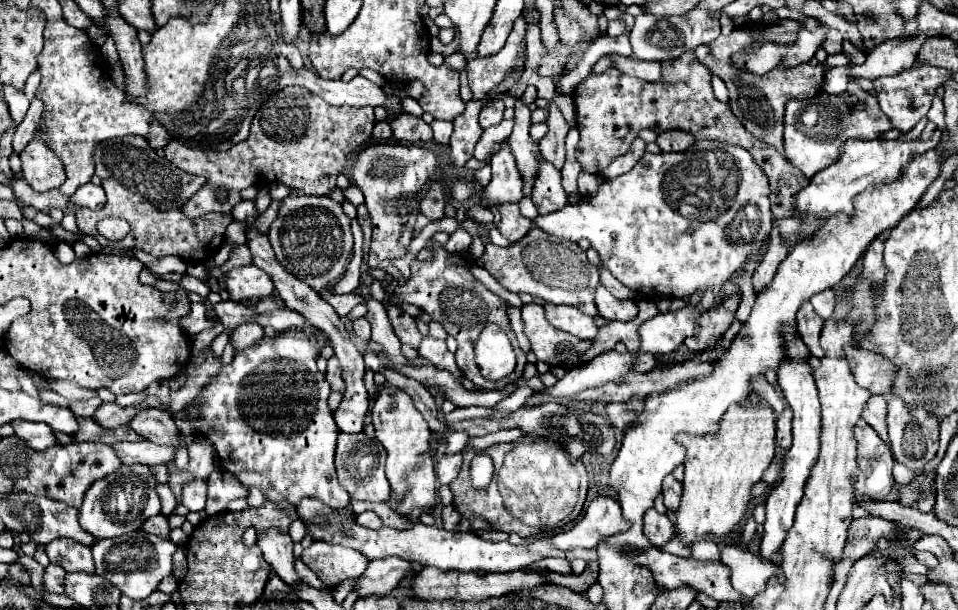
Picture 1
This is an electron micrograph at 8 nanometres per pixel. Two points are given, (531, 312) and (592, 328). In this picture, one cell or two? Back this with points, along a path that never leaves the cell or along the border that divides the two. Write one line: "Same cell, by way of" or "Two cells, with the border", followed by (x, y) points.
Two cells, with the border (541, 302), (545, 306), (547, 319), (549, 319), (554, 328), (568, 332), (568, 334), (577, 336), (582, 340), (593, 341)

